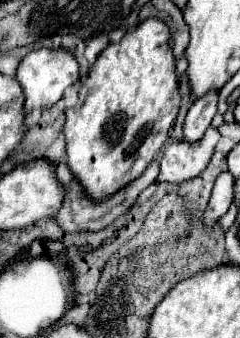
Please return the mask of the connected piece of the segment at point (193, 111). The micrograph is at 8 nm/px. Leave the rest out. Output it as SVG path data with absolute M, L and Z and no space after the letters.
M211 90L205 96L195 98L193 106L187 112L185 126L183 126L187 142L195 142L203 138L205 130L211 126L213 116L217 114L217 102L219 102L219 90Z

